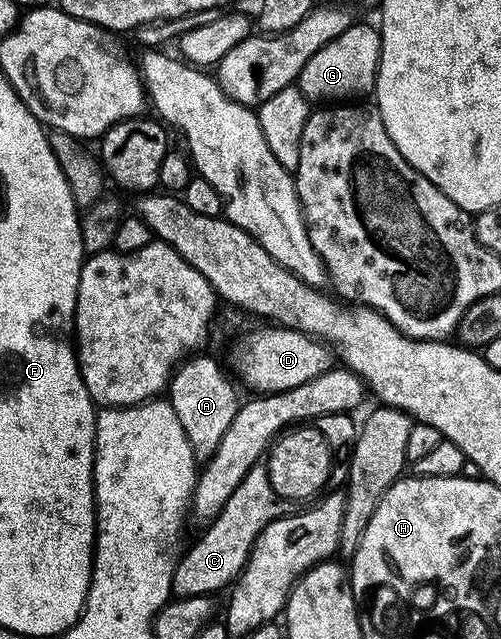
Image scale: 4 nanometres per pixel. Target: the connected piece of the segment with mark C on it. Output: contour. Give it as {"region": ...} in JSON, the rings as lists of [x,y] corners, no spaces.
{"region":[[[259,460],[253,464],[217,517],[209,523],[209,529],[181,559],[177,559],[172,571],[172,596],[175,599],[212,596],[224,586],[229,587],[242,573],[252,547],[265,526],[292,514],[293,510],[291,501],[280,497],[272,489],[266,462]]]}

